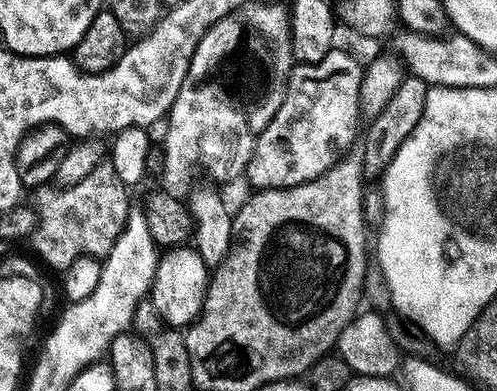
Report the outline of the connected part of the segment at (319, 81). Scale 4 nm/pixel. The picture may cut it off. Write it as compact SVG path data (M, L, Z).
M334 50L314 64L297 64L289 73L289 81L285 87L283 106L271 118L264 130L257 136L253 145L253 156L243 173L244 179L249 179L254 189L290 188L305 184L322 176L328 168L333 167L346 152L354 147L353 139L358 139L357 123L363 120L361 115L361 77L362 61L357 61L349 52Z

